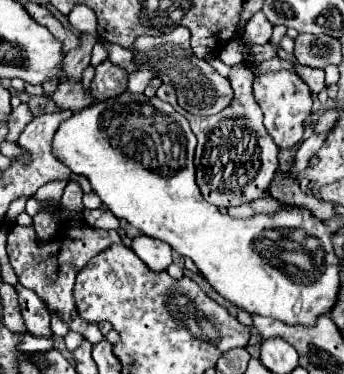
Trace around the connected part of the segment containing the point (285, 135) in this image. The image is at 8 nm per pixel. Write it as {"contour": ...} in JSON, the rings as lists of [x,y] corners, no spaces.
{"contour":[[[279,70],[279,72],[269,72],[269,74],[259,74],[255,78],[253,90],[263,110],[263,116],[265,116],[263,122],[267,126],[267,132],[271,134],[275,144],[279,148],[291,148],[299,144],[303,136],[303,120],[311,114],[311,104],[313,104],[307,84],[303,84],[303,80],[295,76],[295,72]]]}

